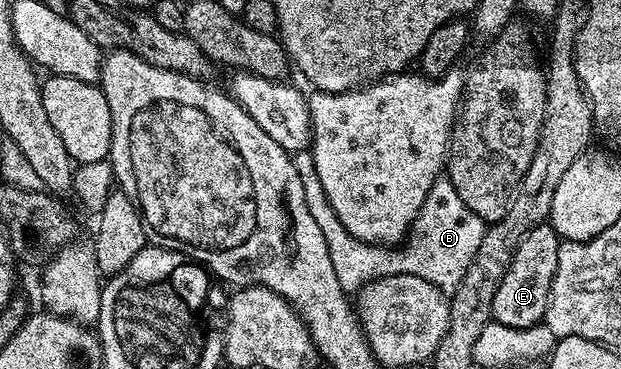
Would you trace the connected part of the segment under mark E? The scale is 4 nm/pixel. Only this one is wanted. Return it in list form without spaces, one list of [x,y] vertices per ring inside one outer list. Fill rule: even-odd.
[[[551,224],[534,227],[520,241],[520,246],[514,252],[498,284],[498,290],[494,292],[492,316],[495,321],[516,329],[530,328],[543,323],[550,296],[550,284],[554,284],[554,272],[558,272],[558,248],[561,241],[560,235]]]

